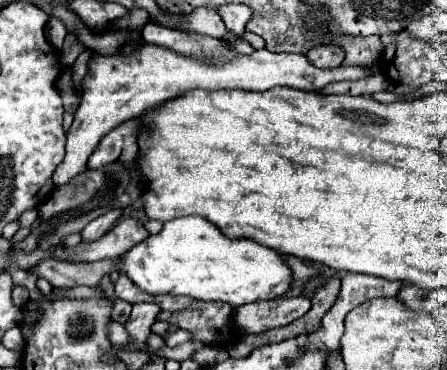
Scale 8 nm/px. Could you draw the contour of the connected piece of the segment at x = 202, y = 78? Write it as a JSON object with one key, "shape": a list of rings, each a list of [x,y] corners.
{"shape":[[[144,44],[142,50],[130,54],[128,58],[118,56],[92,56],[90,58],[90,70],[84,78],[84,96],[74,112],[74,122],[70,130],[66,132],[66,156],[52,174],[54,186],[68,184],[74,176],[82,174],[86,170],[86,162],[96,150],[100,138],[108,134],[112,128],[116,128],[120,122],[126,122],[130,118],[140,116],[152,106],[158,106],[160,102],[166,102],[170,98],[176,98],[188,90],[204,88],[204,90],[220,90],[220,88],[242,88],[242,90],[256,90],[264,92],[274,86],[288,86],[296,90],[306,92],[318,92],[324,86],[338,82],[338,80],[360,80],[374,76],[370,70],[362,66],[338,66],[336,70],[320,70],[308,62],[304,54],[272,54],[270,50],[256,50],[250,56],[238,56],[230,64],[224,66],[208,66],[200,60],[186,58],[172,54],[170,50],[156,46],[156,44]]]}

